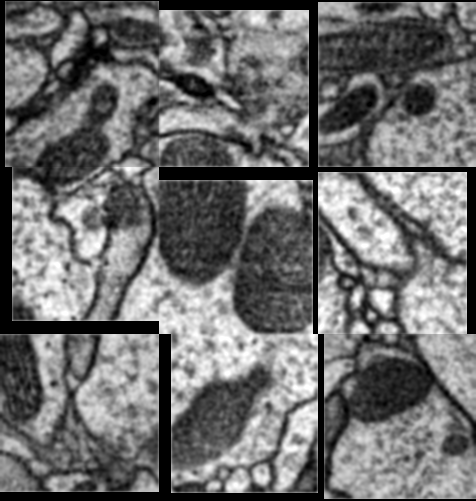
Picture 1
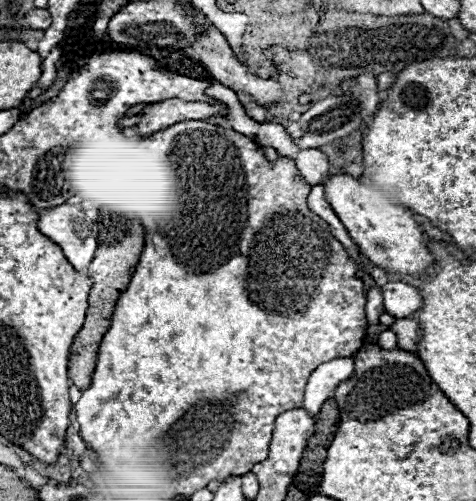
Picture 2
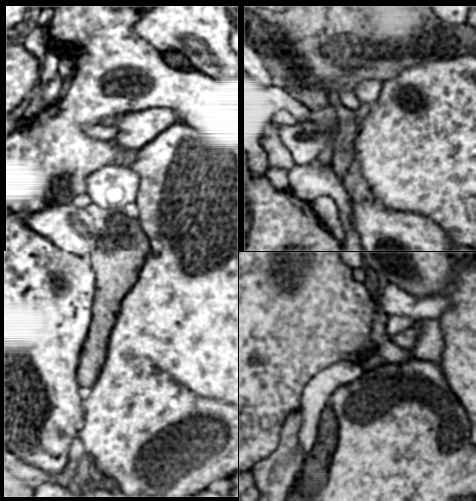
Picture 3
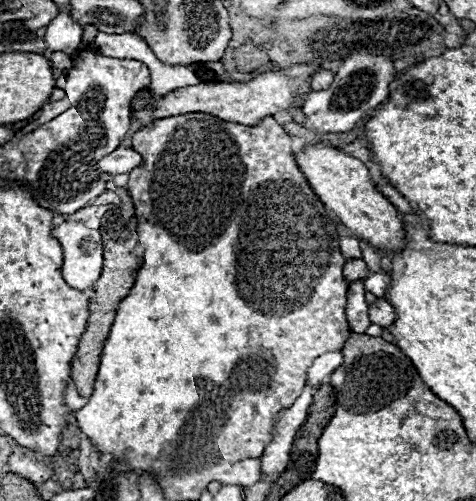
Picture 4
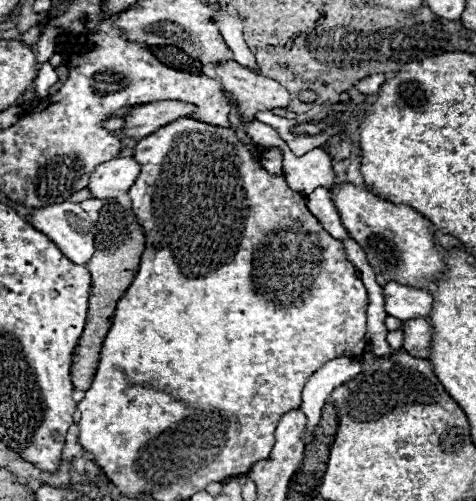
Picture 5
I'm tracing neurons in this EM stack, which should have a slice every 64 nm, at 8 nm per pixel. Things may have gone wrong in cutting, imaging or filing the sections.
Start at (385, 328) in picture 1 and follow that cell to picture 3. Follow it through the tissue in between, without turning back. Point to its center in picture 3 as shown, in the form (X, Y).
(430, 348)

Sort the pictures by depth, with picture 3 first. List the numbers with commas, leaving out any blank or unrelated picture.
3, 5, 2, 1, 4

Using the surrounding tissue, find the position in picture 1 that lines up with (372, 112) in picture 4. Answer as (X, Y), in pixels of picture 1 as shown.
(378, 124)

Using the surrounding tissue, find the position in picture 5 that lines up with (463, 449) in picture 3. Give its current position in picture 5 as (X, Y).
(462, 448)

